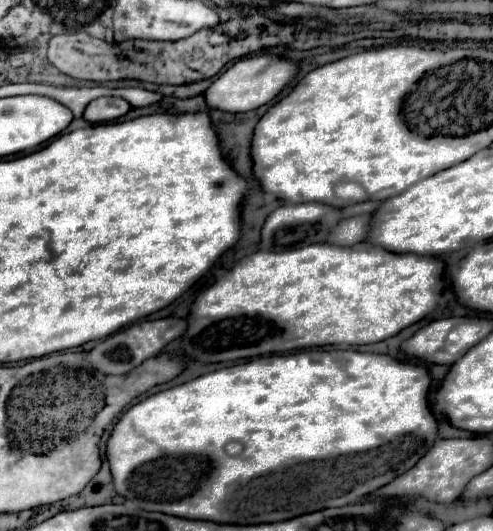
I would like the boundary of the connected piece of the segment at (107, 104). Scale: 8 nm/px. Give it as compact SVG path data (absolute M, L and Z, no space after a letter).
M101 97L91 101L91 105L85 109L85 119L89 123L107 123L117 117L123 117L131 105L121 97Z

